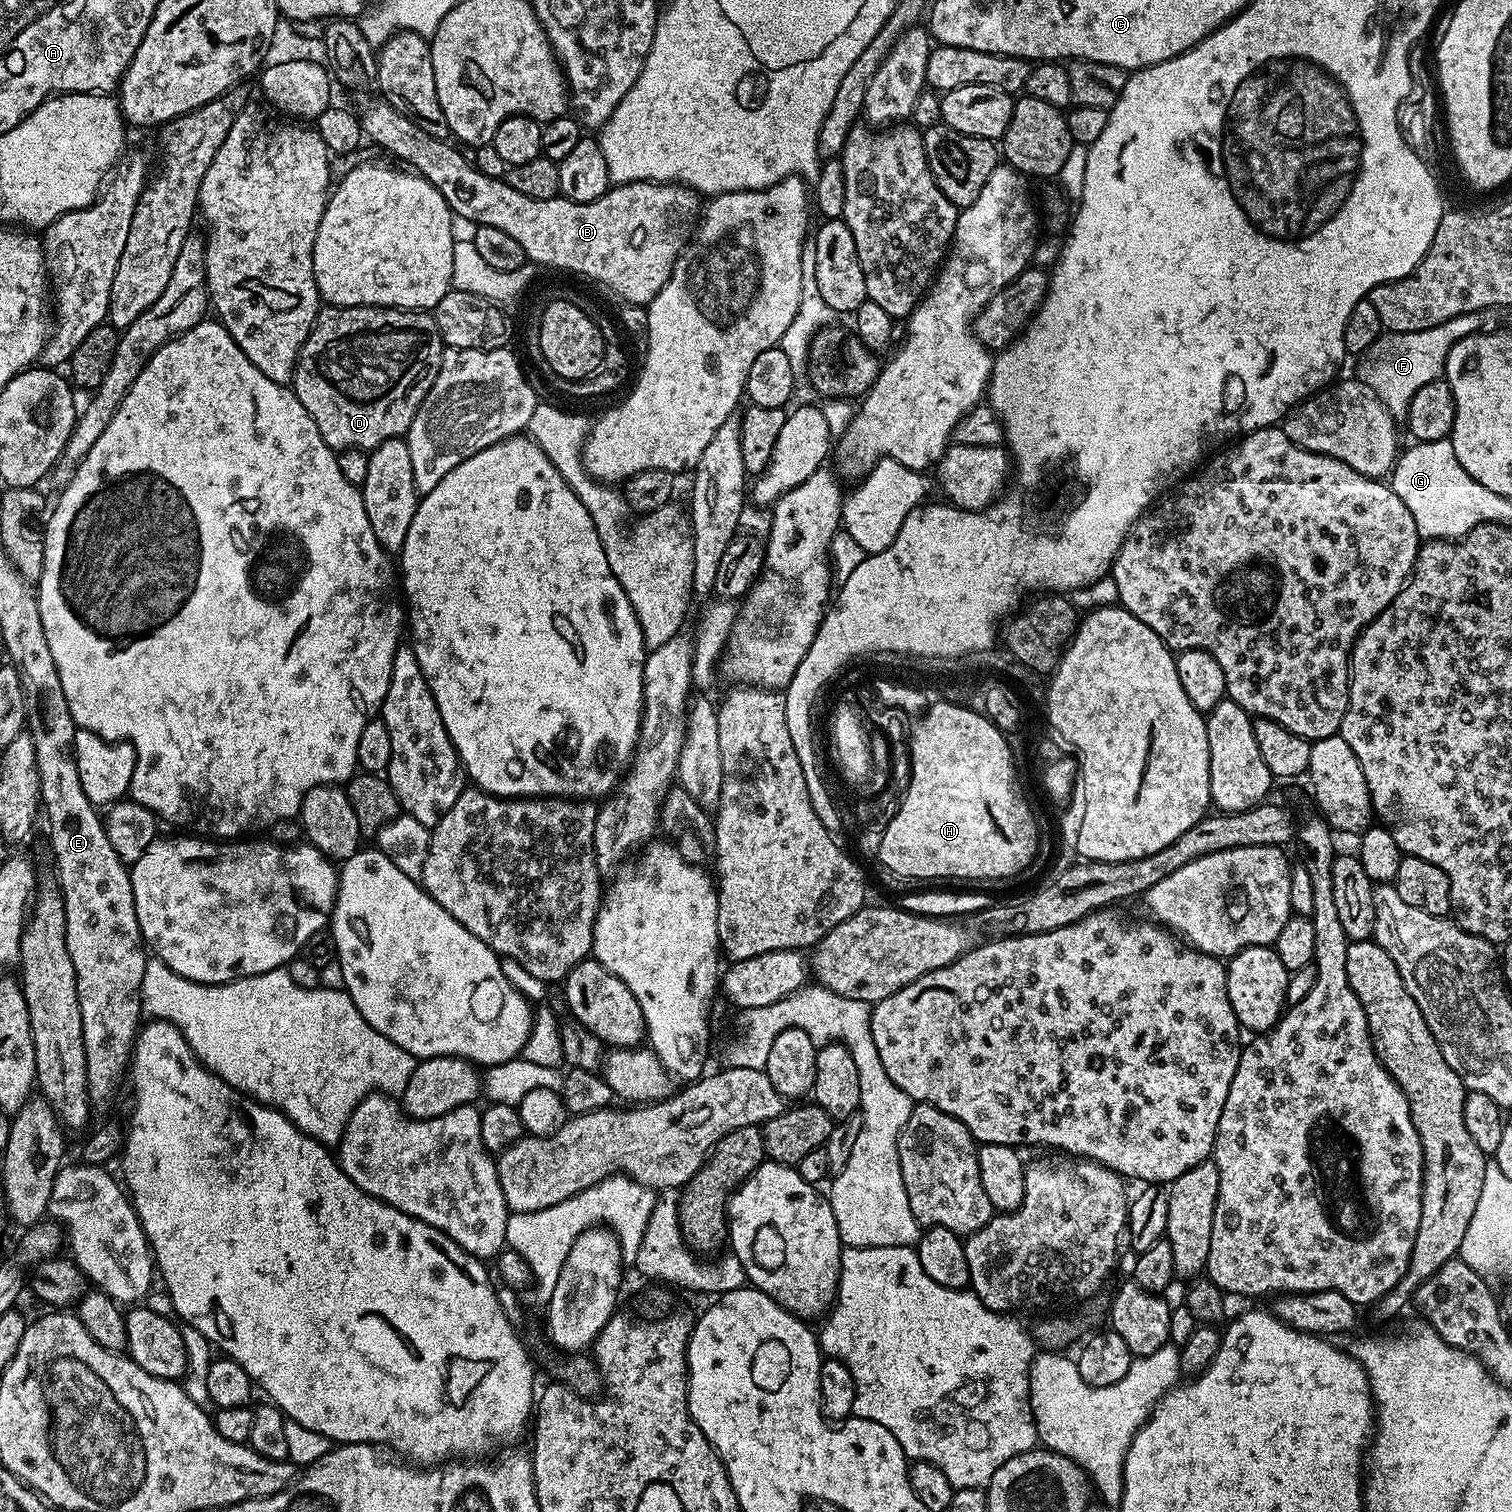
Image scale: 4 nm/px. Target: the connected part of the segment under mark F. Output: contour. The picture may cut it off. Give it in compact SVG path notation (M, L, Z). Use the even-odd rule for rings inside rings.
M1492 310L1467 312L1458 318L1450 318L1450 322L1442 322L1442 326L1434 326L1430 330L1381 335L1361 359L1365 360L1360 364L1359 379L1372 387L1374 394L1378 394L1378 398L1393 418L1407 417L1410 398L1414 398L1414 394L1418 394L1418 390L1422 390L1426 382L1434 382L1443 377L1450 350L1454 350L1454 346L1462 342L1462 338L1491 329L1495 325L1492 323L1495 322L1496 315L1497 313Z

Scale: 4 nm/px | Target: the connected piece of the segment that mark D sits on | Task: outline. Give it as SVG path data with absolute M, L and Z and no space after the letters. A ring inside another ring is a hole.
M324 306L302 346L290 387L298 402L306 406L306 414L314 418L314 426L318 426L318 434L322 434L328 448L371 450L388 440L407 437L418 406L434 386L434 378L438 378L445 347L435 315L427 311Z

